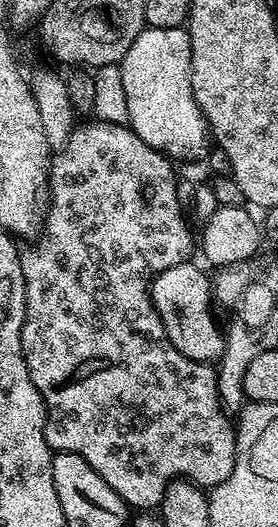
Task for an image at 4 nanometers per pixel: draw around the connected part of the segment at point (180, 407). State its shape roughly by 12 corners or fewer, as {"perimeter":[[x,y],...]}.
{"perimeter":[[74,126],[20,252],[45,440],[130,508],[237,460],[153,280],[174,164]]}

